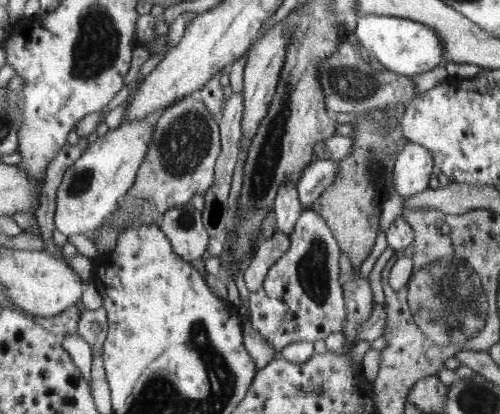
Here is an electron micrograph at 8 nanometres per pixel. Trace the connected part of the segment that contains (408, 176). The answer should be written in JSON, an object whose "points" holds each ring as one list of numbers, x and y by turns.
{"points":[[408,142,398,153,392,169,392,187,400,197,410,197,428,188,435,157,428,148]]}

